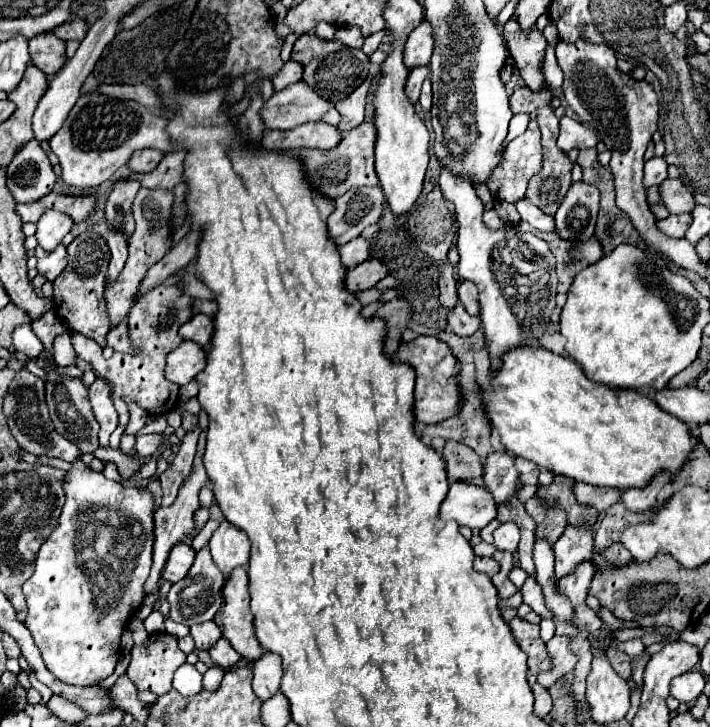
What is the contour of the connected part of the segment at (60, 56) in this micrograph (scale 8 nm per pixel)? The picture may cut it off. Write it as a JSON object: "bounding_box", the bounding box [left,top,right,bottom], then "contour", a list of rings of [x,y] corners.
{"bounding_box":[29,33,67,75],"contour":[[[41,33],[35,39],[29,39],[31,63],[39,67],[45,75],[55,75],[67,61],[65,41],[57,39],[53,33]]]}

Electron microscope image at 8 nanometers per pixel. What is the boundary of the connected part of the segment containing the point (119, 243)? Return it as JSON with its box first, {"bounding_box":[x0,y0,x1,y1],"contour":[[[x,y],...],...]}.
{"bounding_box":[107,231,127,281],"contour":[[[109,231],[107,245],[109,245],[109,251],[111,251],[107,279],[115,281],[115,277],[119,277],[119,273],[123,271],[123,265],[127,261],[127,237],[121,231]]]}

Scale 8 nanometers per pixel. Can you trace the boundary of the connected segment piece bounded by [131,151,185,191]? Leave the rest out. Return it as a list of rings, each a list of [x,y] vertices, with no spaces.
[[[177,151],[177,153],[165,153],[163,161],[159,161],[159,165],[145,175],[133,173],[131,181],[139,181],[145,189],[173,189],[175,185],[179,185],[181,173],[183,173],[183,157],[185,153]]]

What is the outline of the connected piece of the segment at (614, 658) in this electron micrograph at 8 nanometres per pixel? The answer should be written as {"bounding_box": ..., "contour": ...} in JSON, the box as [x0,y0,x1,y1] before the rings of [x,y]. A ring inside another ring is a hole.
{"bounding_box":[607,647,631,679],"contour":[[[607,647],[607,659],[611,661],[611,667],[619,673],[619,677],[623,677],[623,679],[629,679],[631,677],[631,657],[629,655],[625,655],[625,653],[621,653],[621,651],[617,651],[617,649],[611,649],[611,647]]]}

